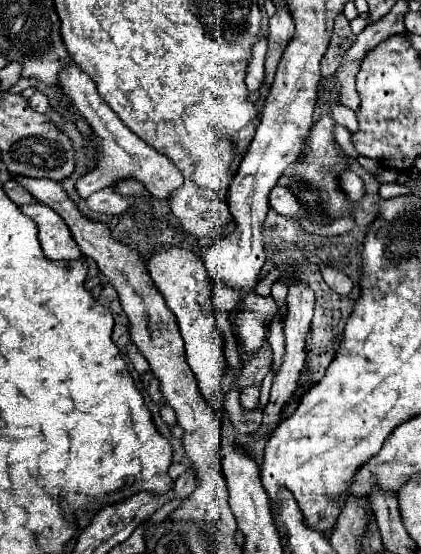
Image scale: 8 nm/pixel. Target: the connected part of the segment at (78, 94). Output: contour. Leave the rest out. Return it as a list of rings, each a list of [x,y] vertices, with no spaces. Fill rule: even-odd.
[[[76,64],[60,72],[60,84],[64,92],[72,98],[72,104],[78,108],[78,112],[86,118],[86,122],[92,126],[96,132],[96,146],[100,148],[100,160],[98,168],[92,170],[90,174],[82,176],[76,180],[76,190],[82,198],[88,198],[92,192],[112,186],[114,182],[122,178],[136,178],[140,180],[156,198],[166,198],[174,188],[182,184],[182,174],[180,170],[160,152],[156,152],[152,146],[148,146],[144,140],[140,140],[112,110],[110,106],[98,96],[96,84],[88,80],[88,74],[84,74]]]

